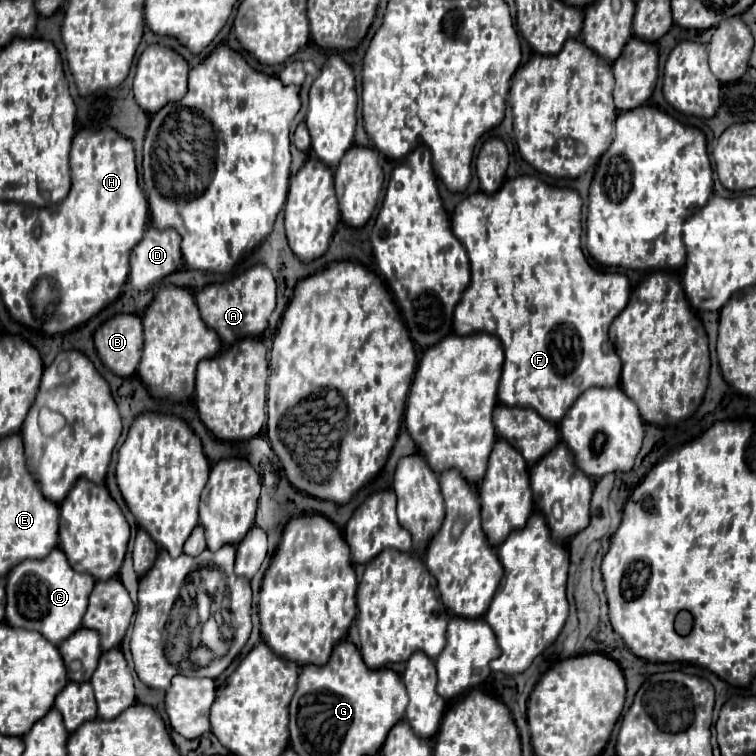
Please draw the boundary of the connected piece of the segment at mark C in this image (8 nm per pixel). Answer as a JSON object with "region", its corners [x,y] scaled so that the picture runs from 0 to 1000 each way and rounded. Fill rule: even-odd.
{"region":[[[73,725],[65,733],[65,738],[57,738],[54,743],[33,741],[12,757],[12,762],[7,765],[9,780],[7,820],[17,831],[46,833],[57,839],[67,852],[78,852],[107,831],[107,817],[112,812],[112,802],[123,775],[126,775],[123,765],[102,759],[91,749],[91,743],[86,743],[86,733],[81,733],[81,728]]]}

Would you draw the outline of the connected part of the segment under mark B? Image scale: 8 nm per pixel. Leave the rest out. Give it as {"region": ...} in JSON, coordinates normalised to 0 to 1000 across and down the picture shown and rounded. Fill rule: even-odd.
{"region":[[[155,415],[126,439],[126,460],[134,479],[155,497],[168,500],[187,474],[187,423],[176,415]]]}

